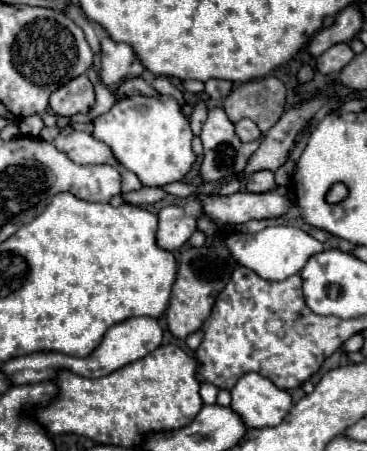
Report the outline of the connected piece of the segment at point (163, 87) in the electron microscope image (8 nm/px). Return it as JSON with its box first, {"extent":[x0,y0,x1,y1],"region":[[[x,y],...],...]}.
{"extent":[152,76,186,106],"region":[[[158,76],[158,78],[154,78],[152,80],[152,86],[160,92],[160,94],[168,94],[168,96],[174,96],[178,102],[180,102],[180,106],[184,106],[186,104],[186,100],[184,100],[184,94],[182,94],[182,90],[178,90],[168,78],[164,78],[164,76]]]}

